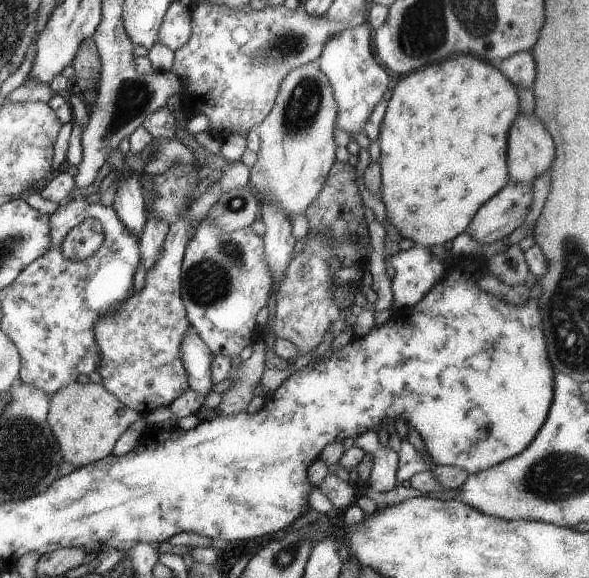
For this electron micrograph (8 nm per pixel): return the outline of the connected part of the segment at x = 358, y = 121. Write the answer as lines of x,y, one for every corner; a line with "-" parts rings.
362,23
334,35
325,42
317,58
319,71
327,78
336,105
334,126
350,135
349,141
353,139
353,134
362,131
366,119
378,101
383,99
389,84
387,72
375,62
374,54
371,54
369,29
366,23

